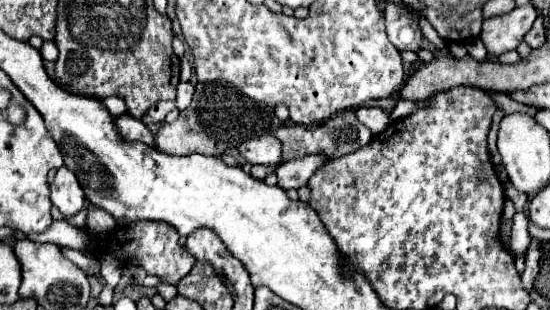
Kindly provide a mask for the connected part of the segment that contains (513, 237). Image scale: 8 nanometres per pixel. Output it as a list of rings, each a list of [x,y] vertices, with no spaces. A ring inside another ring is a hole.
[[[516,213],[514,219],[512,219],[512,231],[510,231],[510,253],[514,257],[520,257],[520,255],[526,255],[528,249],[530,249],[530,243],[532,243],[532,237],[528,233],[528,225],[530,225],[530,219],[526,217],[526,213]]]

